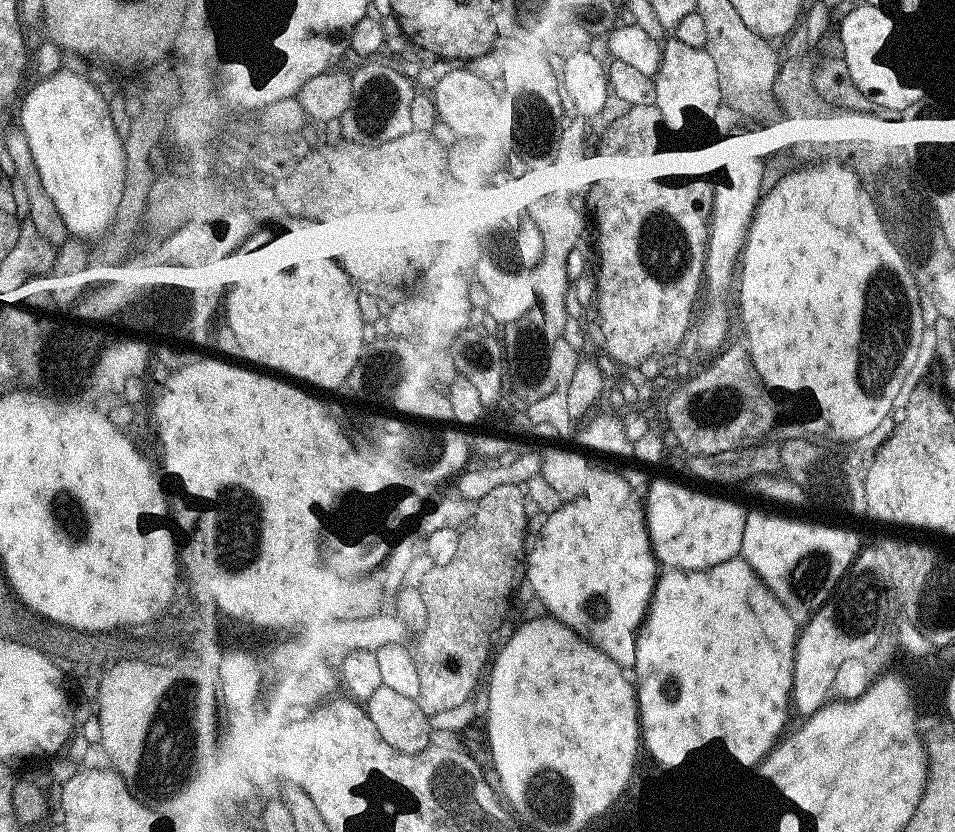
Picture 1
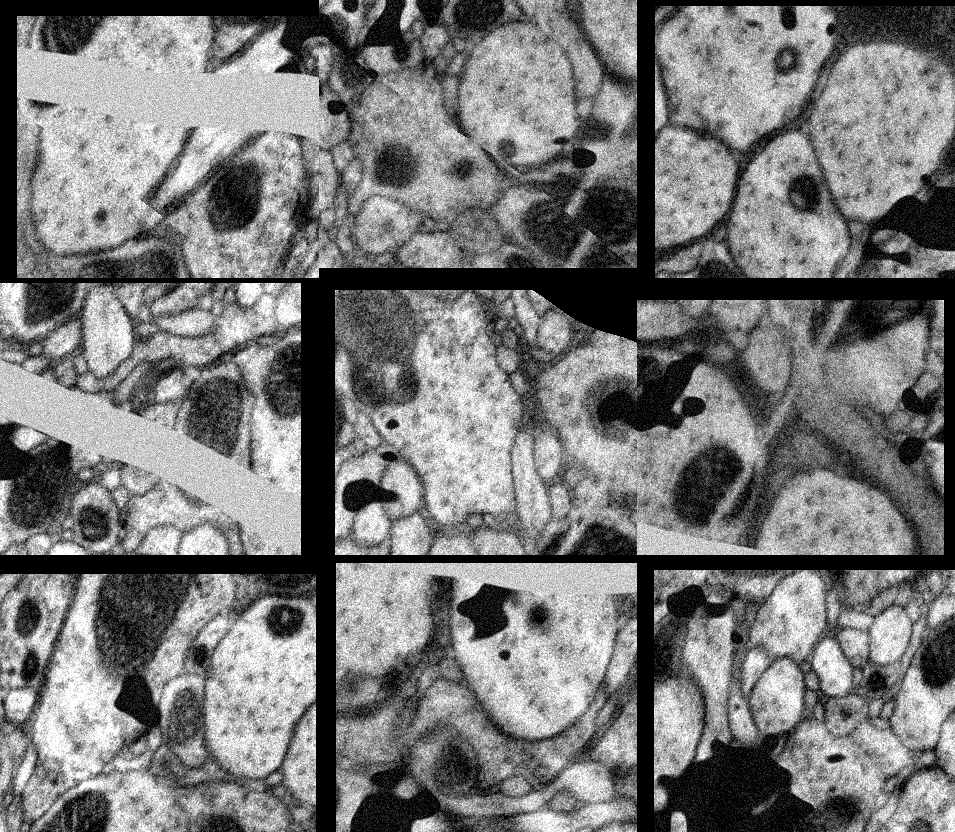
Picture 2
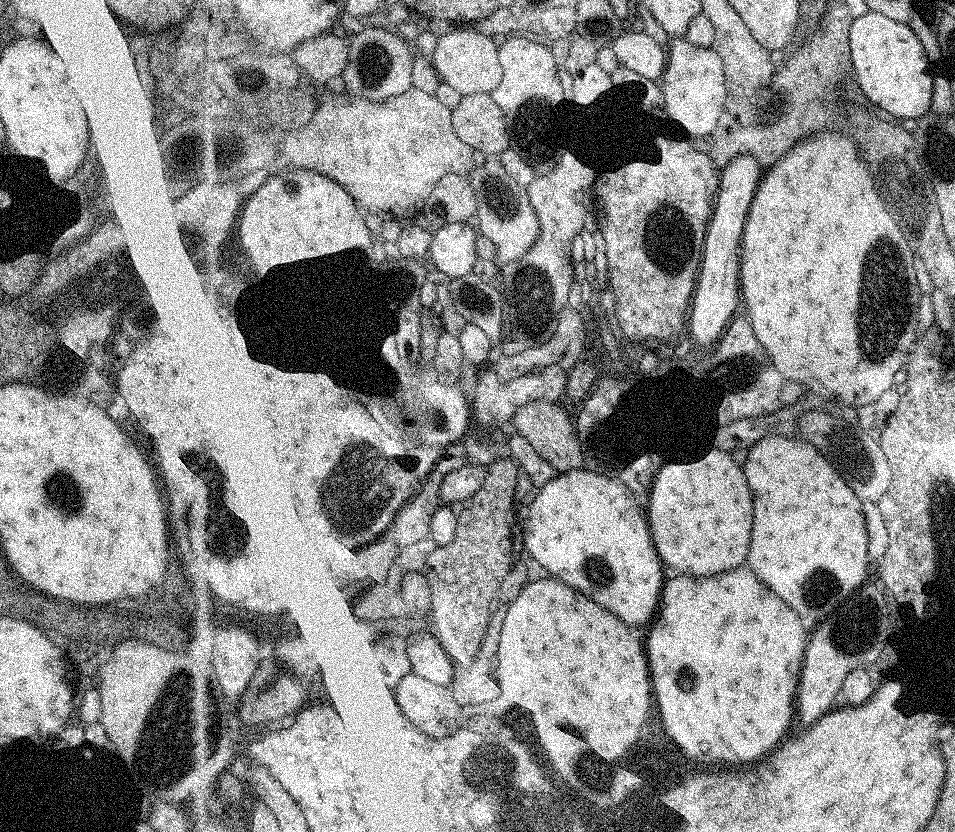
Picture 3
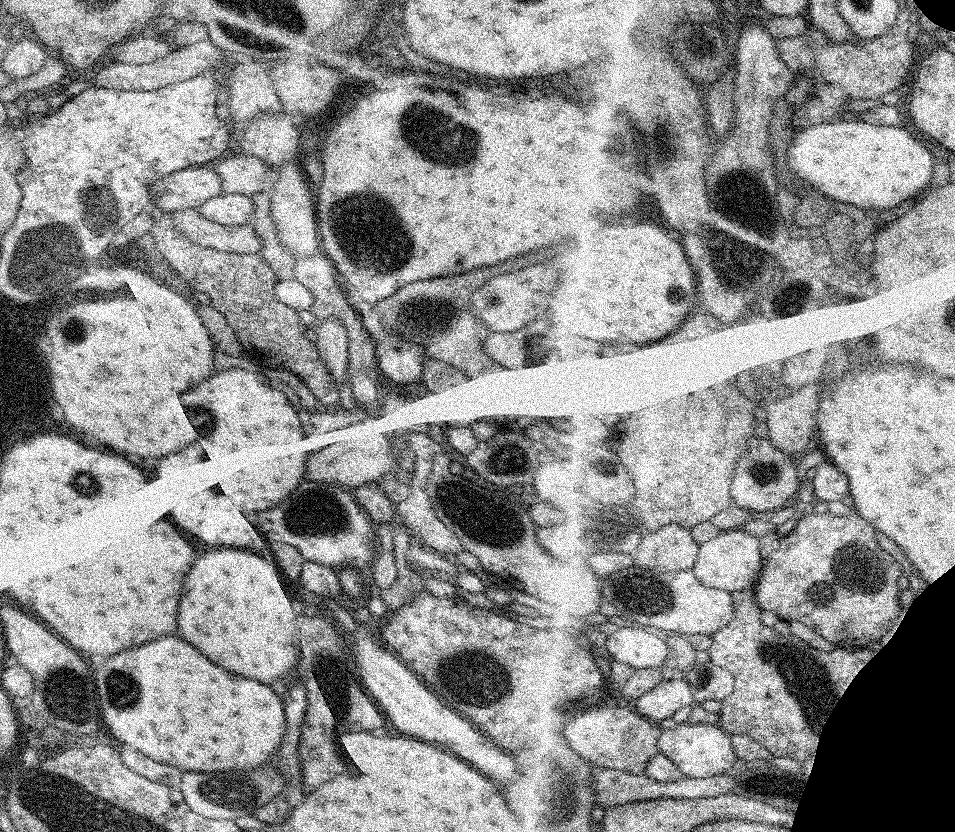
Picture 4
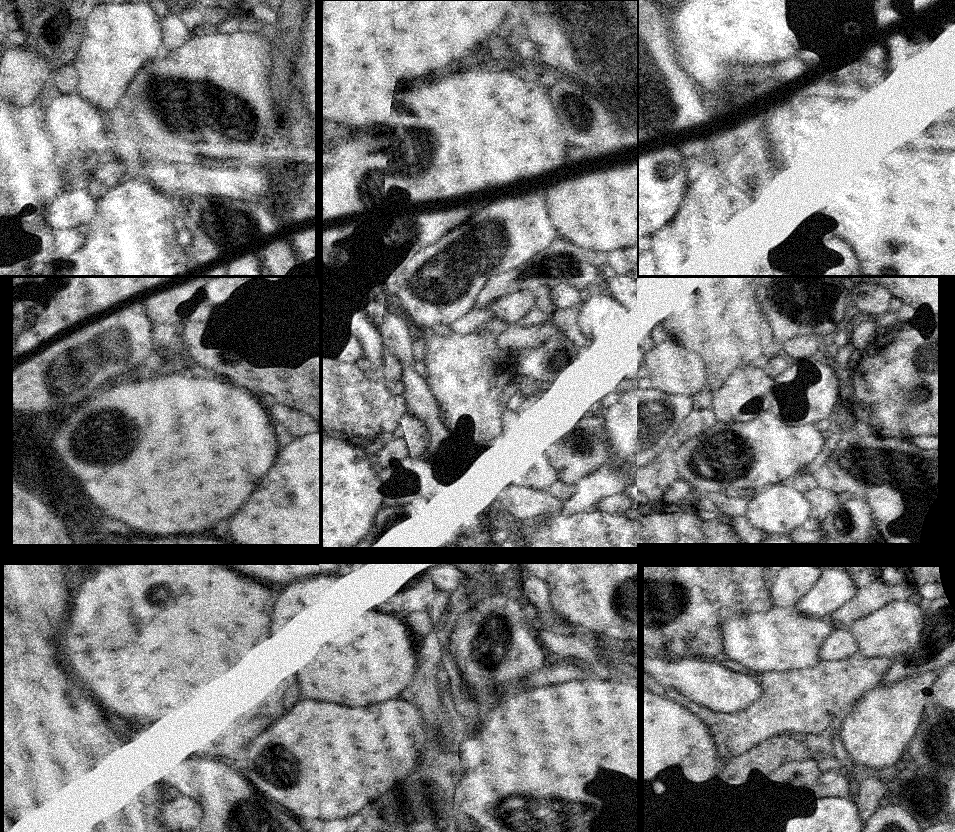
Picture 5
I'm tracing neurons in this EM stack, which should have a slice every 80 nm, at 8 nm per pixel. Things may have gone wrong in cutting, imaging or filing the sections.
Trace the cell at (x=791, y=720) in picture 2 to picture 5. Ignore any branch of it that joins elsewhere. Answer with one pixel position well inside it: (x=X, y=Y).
(x=894, y=629)

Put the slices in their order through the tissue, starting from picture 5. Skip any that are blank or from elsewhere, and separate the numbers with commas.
5, 1, 3, 4, 2

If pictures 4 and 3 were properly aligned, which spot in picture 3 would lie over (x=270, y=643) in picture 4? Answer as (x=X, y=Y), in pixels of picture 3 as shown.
(x=713, y=472)

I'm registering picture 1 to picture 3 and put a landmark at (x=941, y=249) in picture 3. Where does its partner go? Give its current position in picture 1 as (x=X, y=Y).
(x=944, y=270)

